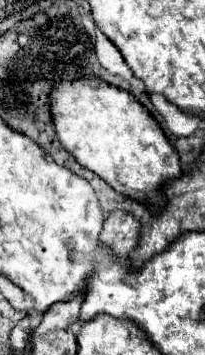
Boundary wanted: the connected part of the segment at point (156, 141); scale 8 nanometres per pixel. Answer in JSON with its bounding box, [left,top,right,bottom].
[49,75,181,207]

